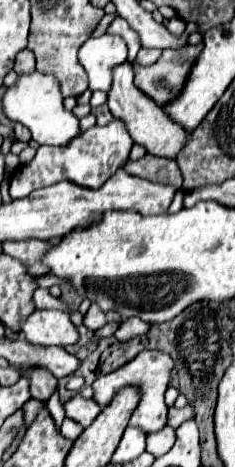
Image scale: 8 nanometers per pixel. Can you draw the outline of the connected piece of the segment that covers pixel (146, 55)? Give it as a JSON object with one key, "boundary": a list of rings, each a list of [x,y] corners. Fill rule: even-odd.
{"boundary":[[[140,49],[140,51],[138,51],[138,57],[136,57],[136,65],[156,63],[156,59],[158,59],[160,53],[162,53],[160,49]]]}

